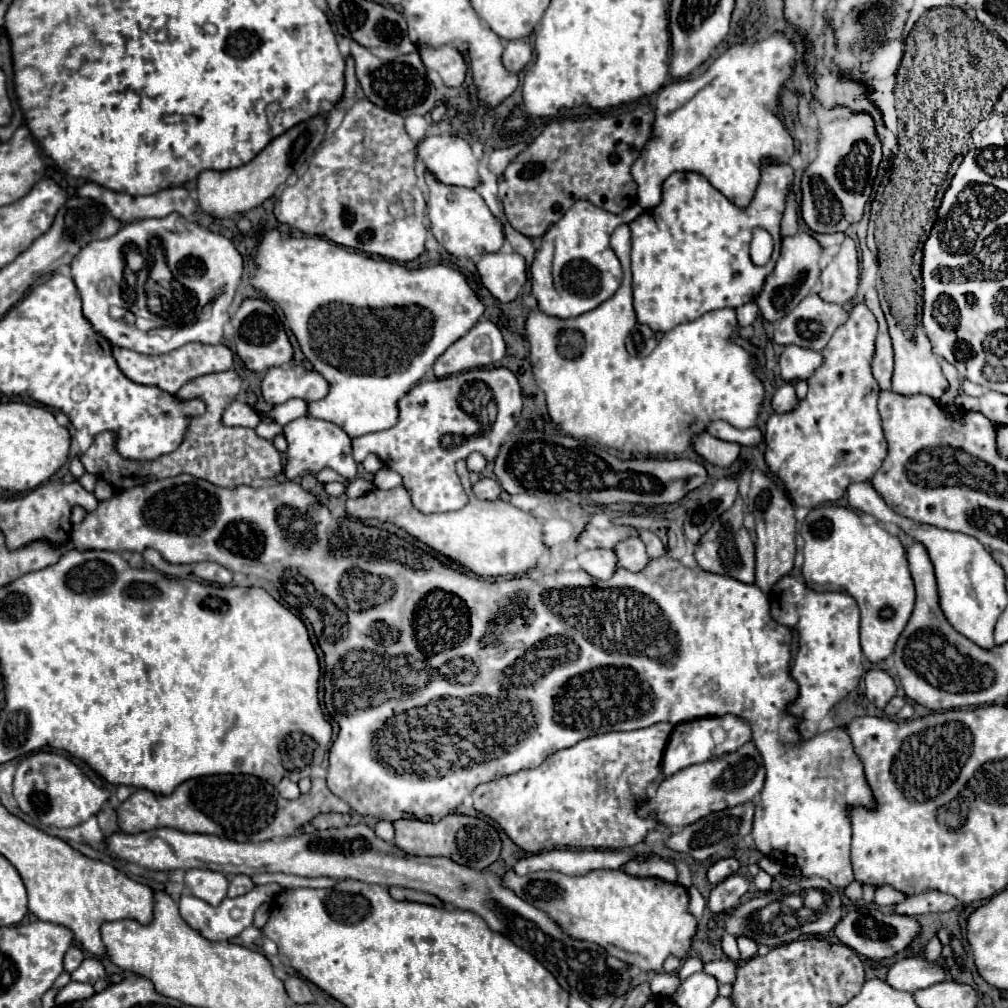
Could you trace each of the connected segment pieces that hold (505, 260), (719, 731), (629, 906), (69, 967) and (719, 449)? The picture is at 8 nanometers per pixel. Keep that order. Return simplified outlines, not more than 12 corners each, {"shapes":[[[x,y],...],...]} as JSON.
{"shapes":[[[518,253],[476,261],[482,285],[510,303],[526,281]],[[700,717],[674,727],[664,775],[738,751],[746,719]],[[596,869],[502,881],[628,967],[688,957],[688,889]],[[70,947],[64,955],[64,971],[72,973],[84,959],[78,947]],[[706,431],[692,449],[708,463],[730,466],[740,445],[720,441]]]}

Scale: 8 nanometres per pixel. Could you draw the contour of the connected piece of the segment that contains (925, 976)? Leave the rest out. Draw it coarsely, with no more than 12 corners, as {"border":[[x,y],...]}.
{"border":[[906,957],[888,969],[886,983],[918,991],[940,983],[944,969],[922,957]]}

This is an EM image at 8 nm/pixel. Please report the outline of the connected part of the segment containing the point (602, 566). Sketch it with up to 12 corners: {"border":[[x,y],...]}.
{"border":[[580,549],[576,561],[588,575],[610,579],[614,551]]}

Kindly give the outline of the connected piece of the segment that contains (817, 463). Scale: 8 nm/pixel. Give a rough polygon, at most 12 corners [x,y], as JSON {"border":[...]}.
{"border":[[850,309],[764,459],[794,507],[836,503],[888,455],[870,371]]}

